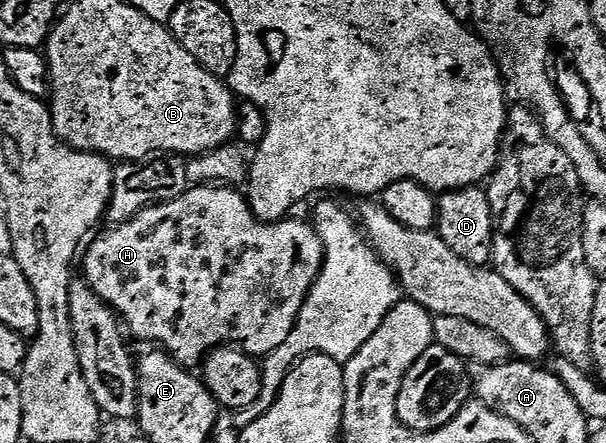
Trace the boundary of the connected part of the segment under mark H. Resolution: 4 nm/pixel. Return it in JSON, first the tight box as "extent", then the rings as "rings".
{"extent":[83,185,325,369],"rings":[[[229,185],[190,186],[189,190],[179,197],[143,209],[143,213],[131,217],[131,221],[110,226],[108,228],[110,231],[103,232],[97,240],[94,238],[83,251],[83,259],[85,255],[83,282],[101,300],[109,304],[118,320],[123,324],[124,330],[130,336],[133,334],[135,338],[142,339],[145,343],[153,343],[149,345],[160,349],[174,363],[186,369],[200,368],[204,364],[205,356],[210,351],[226,345],[235,347],[239,351],[245,351],[248,355],[254,357],[264,357],[271,354],[275,349],[279,349],[279,345],[283,345],[283,341],[287,341],[287,333],[291,333],[291,329],[299,317],[299,309],[303,305],[307,293],[315,285],[325,260],[323,241],[312,222],[286,217],[279,223],[263,223],[255,217],[255,213],[249,208],[248,198],[242,192],[240,195],[237,191],[240,190]]]}

